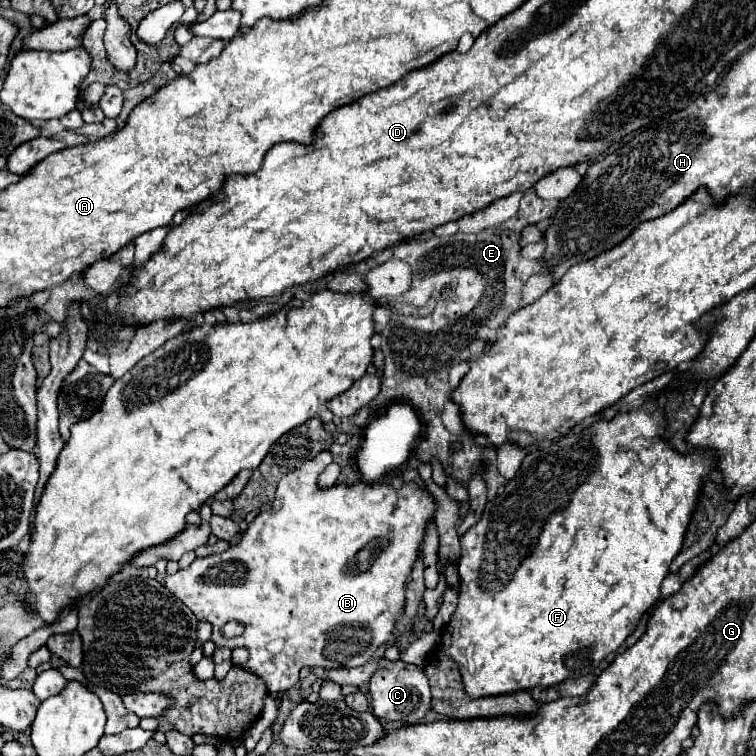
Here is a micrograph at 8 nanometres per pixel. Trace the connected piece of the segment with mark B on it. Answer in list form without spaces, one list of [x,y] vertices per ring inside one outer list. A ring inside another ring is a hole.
[[[321,451],[315,459],[305,461],[299,469],[287,473],[277,487],[275,493],[275,501],[271,505],[271,509],[267,513],[259,513],[251,525],[247,527],[245,535],[239,539],[239,543],[231,545],[227,551],[223,553],[213,553],[207,557],[197,557],[187,569],[179,569],[173,575],[165,577],[165,587],[175,593],[179,599],[183,599],[183,603],[187,603],[187,607],[197,615],[197,619],[205,619],[209,623],[213,623],[213,635],[211,639],[215,641],[217,647],[247,647],[249,649],[249,661],[245,665],[245,669],[251,669],[253,673],[257,673],[259,677],[263,677],[263,681],[267,683],[267,689],[271,693],[275,691],[287,691],[293,685],[297,685],[299,681],[299,671],[301,667],[325,667],[325,669],[339,669],[339,667],[361,667],[367,661],[371,661],[373,653],[383,645],[389,643],[395,635],[395,627],[397,621],[403,617],[405,613],[405,591],[407,591],[407,581],[409,575],[413,571],[415,561],[419,559],[419,551],[425,539],[425,531],[427,525],[431,521],[431,517],[435,517],[437,513],[437,499],[429,493],[429,489],[425,485],[417,485],[417,483],[403,483],[401,489],[395,489],[389,483],[363,483],[357,481],[353,485],[349,483],[335,483],[333,487],[319,487],[317,485],[317,477],[323,473],[323,469],[331,463],[331,451]],[[231,619],[243,619],[245,625],[245,633],[233,639],[227,639],[221,629],[227,621]]]

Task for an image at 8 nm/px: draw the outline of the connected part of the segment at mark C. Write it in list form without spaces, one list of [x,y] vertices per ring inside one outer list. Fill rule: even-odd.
[[[381,659],[379,669],[369,681],[369,697],[373,715],[387,721],[403,721],[403,723],[419,723],[425,713],[431,709],[431,691],[423,669],[417,665],[407,665],[403,661],[389,661]]]

